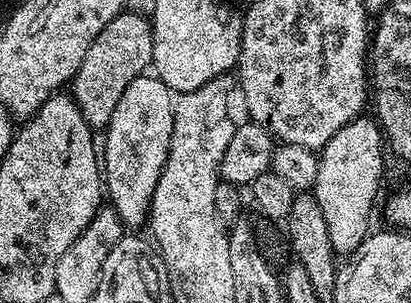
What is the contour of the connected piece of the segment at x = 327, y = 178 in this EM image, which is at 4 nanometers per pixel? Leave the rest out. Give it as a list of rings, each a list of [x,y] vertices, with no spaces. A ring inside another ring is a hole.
[[[358,118],[343,126],[331,142],[327,142],[324,148],[320,149],[317,161],[318,174],[312,186],[312,194],[319,202],[323,210],[323,219],[327,222],[327,234],[331,236],[331,246],[334,253],[341,252],[356,253],[366,236],[370,235],[369,215],[373,212],[373,203],[377,200],[377,191],[381,188],[381,175],[385,172],[385,156],[381,153],[383,148],[383,133],[381,125],[376,119]]]

